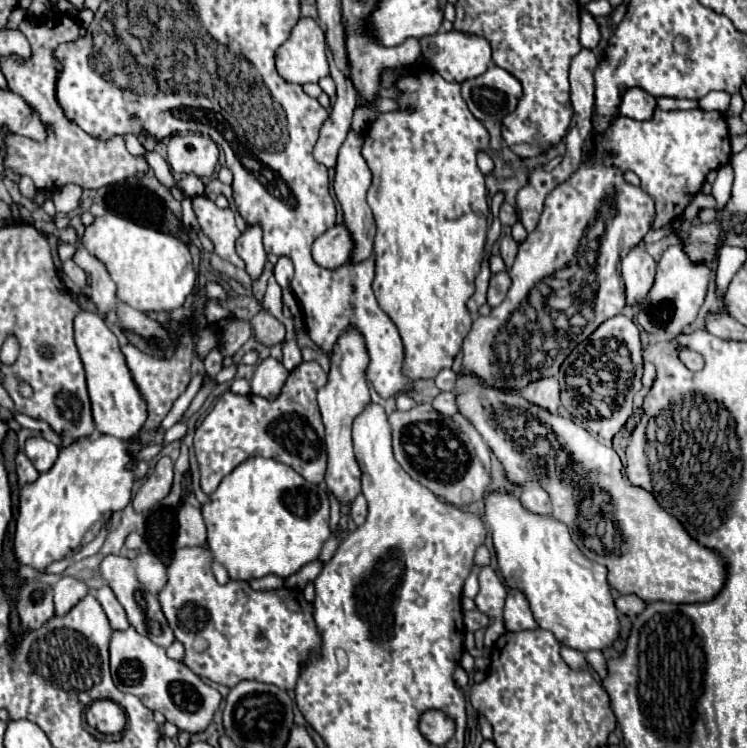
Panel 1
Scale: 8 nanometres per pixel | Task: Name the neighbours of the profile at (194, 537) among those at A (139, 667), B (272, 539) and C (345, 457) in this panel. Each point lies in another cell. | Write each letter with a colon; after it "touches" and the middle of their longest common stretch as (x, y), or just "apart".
A: apart
B: touches (204, 524)
C: apart

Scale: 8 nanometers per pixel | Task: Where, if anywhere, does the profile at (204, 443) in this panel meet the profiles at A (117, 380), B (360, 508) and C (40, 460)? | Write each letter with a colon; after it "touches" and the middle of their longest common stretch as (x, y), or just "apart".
A: apart
B: apart
C: apart

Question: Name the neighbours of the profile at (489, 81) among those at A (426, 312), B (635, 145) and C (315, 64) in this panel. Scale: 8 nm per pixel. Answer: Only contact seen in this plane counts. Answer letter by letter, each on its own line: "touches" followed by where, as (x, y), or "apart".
A: touches (467, 106)
B: apart
C: apart

